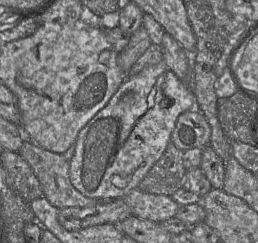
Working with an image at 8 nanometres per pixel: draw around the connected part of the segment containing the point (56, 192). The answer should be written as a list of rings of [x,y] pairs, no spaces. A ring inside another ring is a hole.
[[[25,140],[18,150],[39,180],[43,196],[56,208],[92,207],[100,200],[86,197],[74,188],[69,177],[70,161],[63,154],[43,149]]]

